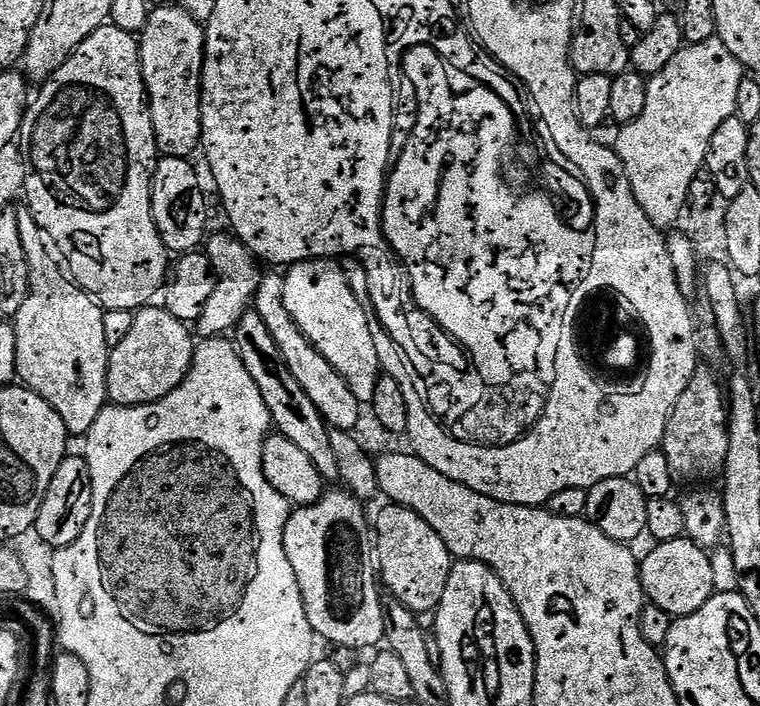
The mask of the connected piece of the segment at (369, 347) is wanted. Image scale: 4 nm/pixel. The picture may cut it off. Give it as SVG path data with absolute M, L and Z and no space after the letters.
M335 259L304 260L287 269L285 280L285 304L306 338L349 384L350 390L360 401L371 401L374 388L380 381L382 369L378 350L374 350L374 338L370 338L370 326L364 305L346 282L341 265Z

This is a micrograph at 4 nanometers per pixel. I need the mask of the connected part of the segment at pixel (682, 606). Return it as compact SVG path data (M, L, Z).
M681 538L665 544L657 543L648 557L639 561L640 581L645 597L673 618L694 614L716 592L714 570L710 570L711 555L692 540Z

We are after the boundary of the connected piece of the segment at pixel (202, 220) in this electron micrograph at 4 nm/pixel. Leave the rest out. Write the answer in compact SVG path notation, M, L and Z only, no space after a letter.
M160 156L157 159L156 171L152 173L152 213L158 234L169 253L194 252L205 243L209 228L204 187L191 159L182 156Z

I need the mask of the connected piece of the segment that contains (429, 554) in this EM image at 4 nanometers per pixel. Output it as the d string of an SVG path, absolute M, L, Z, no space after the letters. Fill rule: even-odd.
M393 503L387 507L374 516L374 548L378 553L379 579L387 595L405 604L411 612L431 612L439 606L442 590L446 590L446 578L450 578L454 558L448 552L446 542L442 542L431 526L421 516L414 514L414 510Z

